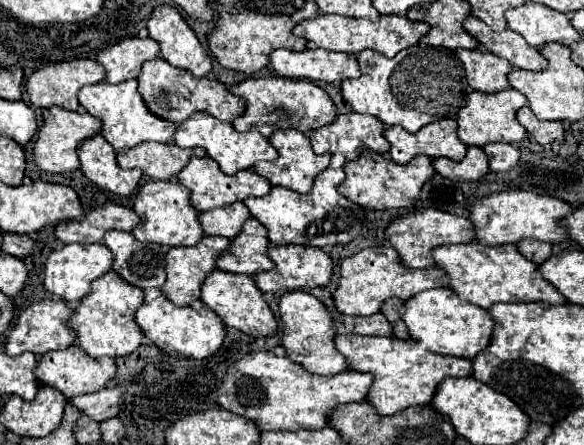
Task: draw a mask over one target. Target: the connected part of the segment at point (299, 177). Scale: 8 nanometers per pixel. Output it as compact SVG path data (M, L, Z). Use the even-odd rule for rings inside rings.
M285 129L285 131L277 131L269 137L271 145L279 151L279 157L273 161L259 161L253 165L253 169L271 181L271 185L281 185L287 189L293 189L297 193L309 193L313 189L313 181L317 177L317 173L325 171L329 167L329 159L331 155L315 155L311 149L311 141L301 133L301 131L293 131L293 129Z

